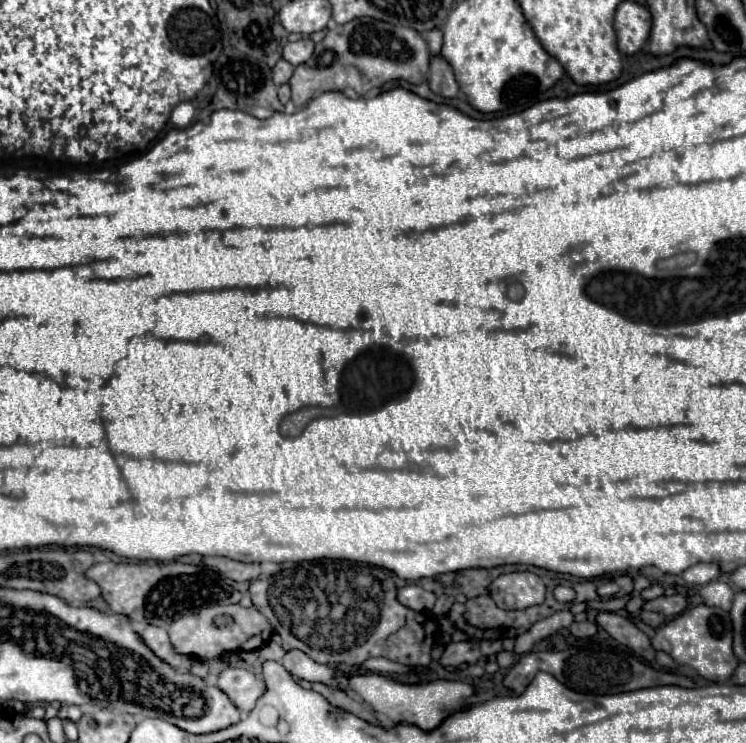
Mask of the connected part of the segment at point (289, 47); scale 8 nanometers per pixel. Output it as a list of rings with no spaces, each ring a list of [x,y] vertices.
[[[303,38],[299,42],[287,42],[283,48],[283,58],[293,66],[307,62],[311,54],[313,54],[313,42],[309,38]]]

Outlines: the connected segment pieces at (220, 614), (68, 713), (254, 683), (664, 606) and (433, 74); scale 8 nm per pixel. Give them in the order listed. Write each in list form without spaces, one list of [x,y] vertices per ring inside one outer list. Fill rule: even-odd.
[[[239,604],[233,606],[213,606],[213,608],[203,608],[197,614],[181,616],[169,626],[169,640],[175,648],[177,654],[185,656],[195,656],[197,660],[213,660],[223,656],[225,652],[241,652],[241,650],[257,650],[265,642],[269,642],[273,634],[271,624],[267,618],[257,612],[253,606],[243,608]],[[261,632],[261,638],[259,638]],[[245,634],[245,640],[243,640]]]
[[[63,704],[61,710],[59,710],[59,718],[61,720],[71,720],[75,724],[81,720],[81,716],[83,716],[83,712],[81,712],[79,706],[67,706],[67,704]]]
[[[227,666],[219,674],[217,688],[223,690],[239,710],[251,712],[257,698],[265,692],[265,682],[251,670]]]
[[[683,594],[661,596],[661,598],[647,600],[647,602],[645,602],[645,610],[655,610],[655,612],[661,612],[661,614],[665,614],[665,616],[677,616],[677,614],[681,614],[687,606],[689,606],[689,598],[683,596]]]
[[[431,58],[431,70],[429,70],[429,86],[435,94],[443,98],[457,98],[459,86],[455,82],[451,66],[443,58]]]

